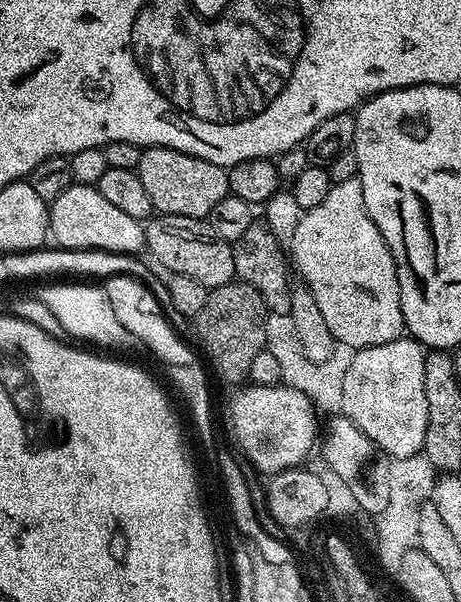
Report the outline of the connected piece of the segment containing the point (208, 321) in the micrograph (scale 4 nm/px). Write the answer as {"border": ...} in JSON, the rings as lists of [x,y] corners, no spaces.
{"border":[[[235,280],[207,293],[204,308],[200,308],[200,312],[192,319],[192,334],[193,337],[198,337],[197,349],[200,351],[201,357],[208,363],[214,378],[216,376],[222,382],[243,381],[242,383],[249,379],[252,360],[256,356],[256,352],[260,352],[266,345],[264,328],[267,317],[268,311],[260,292],[256,292],[256,288],[252,288],[244,281]]]}

